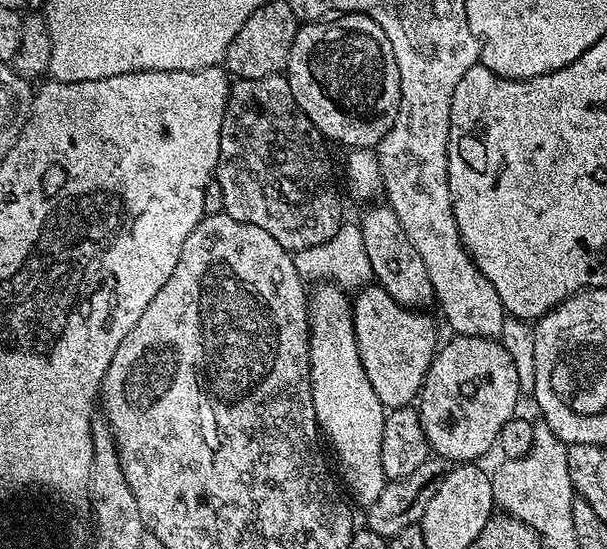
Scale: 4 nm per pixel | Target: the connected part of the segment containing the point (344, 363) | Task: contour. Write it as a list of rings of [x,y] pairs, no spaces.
[[[341,290],[313,292],[309,300],[310,309],[310,388],[312,389],[312,405],[316,413],[321,434],[330,438],[334,451],[338,454],[338,463],[342,466],[341,482],[346,482],[345,490],[354,494],[353,502],[359,503],[362,509],[370,506],[388,482],[384,467],[380,465],[380,445],[382,430],[388,411],[376,397],[368,377],[364,373],[364,365],[360,361],[360,353],[354,336],[354,316],[348,299],[341,295]]]

